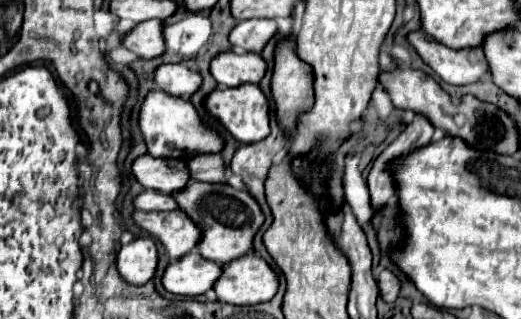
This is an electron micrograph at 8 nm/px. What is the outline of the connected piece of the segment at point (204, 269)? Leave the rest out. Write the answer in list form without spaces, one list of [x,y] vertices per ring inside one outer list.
[[[190,251],[178,263],[170,263],[162,283],[166,291],[182,297],[198,297],[214,287],[222,275],[222,267],[204,259],[198,251]]]

